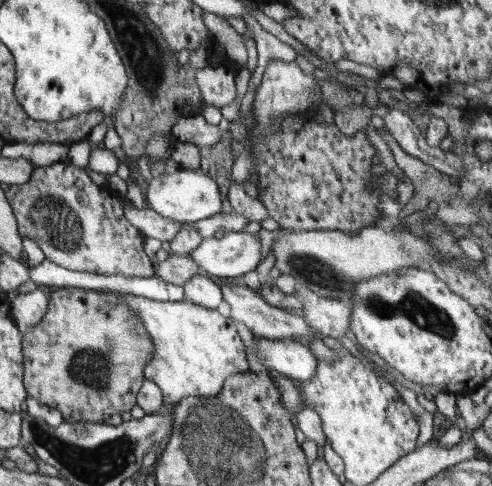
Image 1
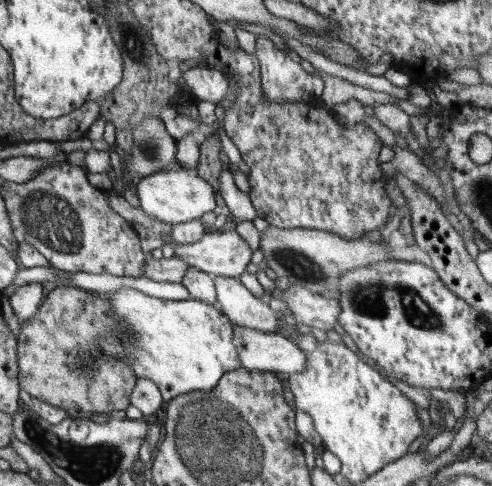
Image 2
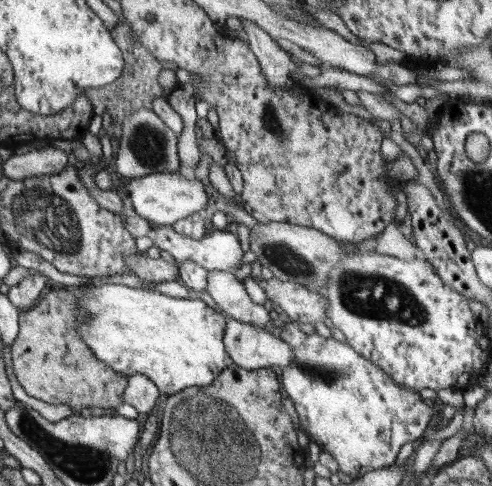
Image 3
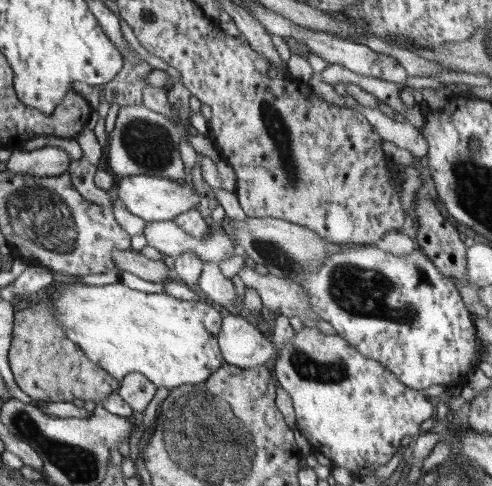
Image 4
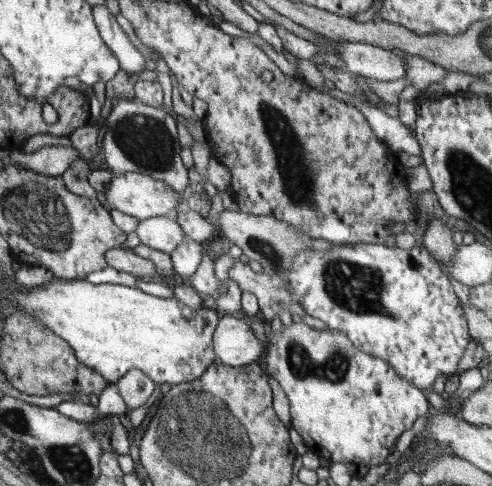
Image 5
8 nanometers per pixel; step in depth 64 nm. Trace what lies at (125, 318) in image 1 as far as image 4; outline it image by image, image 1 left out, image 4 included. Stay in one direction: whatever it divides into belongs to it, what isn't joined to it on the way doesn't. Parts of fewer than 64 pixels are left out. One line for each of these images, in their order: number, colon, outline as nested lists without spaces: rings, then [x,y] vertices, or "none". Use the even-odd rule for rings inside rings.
2: [[[57,286],[51,290],[41,302],[37,314],[21,324],[17,334],[17,372],[21,390],[25,390],[31,398],[41,400],[49,406],[55,406],[63,418],[69,420],[89,420],[93,414],[107,412],[125,412],[129,408],[129,396],[135,388],[135,374],[123,362],[101,356],[97,348],[99,334],[105,334],[109,328],[117,326],[119,318],[111,316],[111,302],[107,294],[85,292],[73,286]]]
3: [[[61,288],[49,292],[37,306],[19,312],[19,330],[11,346],[13,374],[27,396],[45,404],[69,406],[73,416],[81,416],[83,408],[113,410],[121,406],[121,396],[127,388],[127,376],[121,376],[95,360],[77,336],[77,302],[77,292]]]
4: [[[39,300],[37,304],[29,306],[27,310],[15,312],[15,322],[13,322],[13,332],[11,332],[11,342],[9,342],[9,352],[7,352],[7,368],[13,374],[15,386],[21,388],[21,392],[37,402],[43,404],[73,404],[73,400],[81,402],[99,402],[103,404],[109,396],[109,392],[119,390],[119,382],[107,376],[103,370],[99,370],[95,364],[91,364],[79,348],[71,340],[65,338],[63,328],[59,326],[55,318],[55,308],[51,300]]]

